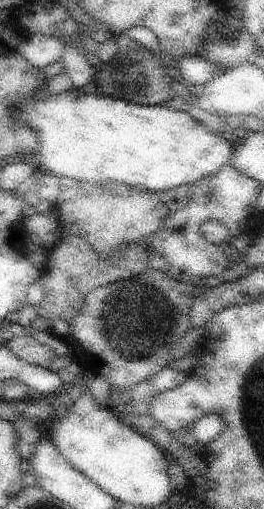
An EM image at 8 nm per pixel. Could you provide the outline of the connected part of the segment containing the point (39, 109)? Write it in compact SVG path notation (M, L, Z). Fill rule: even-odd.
M73 87L68 92L59 95L49 96L47 100L37 100L35 96L31 101L22 101L19 116L25 120L29 127L35 128L39 134L40 150L37 152L39 157L36 166L38 174L47 173L56 175L61 178L63 176L73 178L78 182L121 182L131 187L138 187L155 193L164 192L182 185L193 185L195 182L201 181L217 175L225 166L231 165L233 158L236 156L236 144L227 142L223 138L222 133L211 132L210 128L197 122L195 118L191 118L189 113L177 112L167 105L139 105L133 102L128 102L122 99L115 99L103 92L99 91L95 94L85 94L77 88Z

